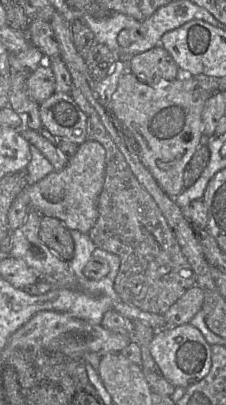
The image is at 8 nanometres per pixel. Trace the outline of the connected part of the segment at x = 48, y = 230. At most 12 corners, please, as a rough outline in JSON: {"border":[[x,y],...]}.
{"border":[[43,215],[39,236],[66,261],[74,241],[63,222]]}

